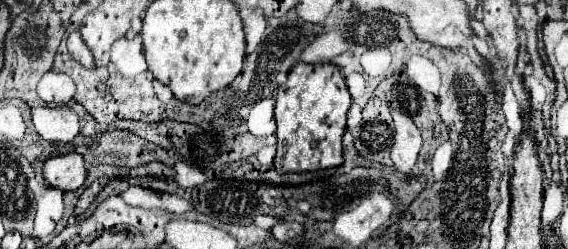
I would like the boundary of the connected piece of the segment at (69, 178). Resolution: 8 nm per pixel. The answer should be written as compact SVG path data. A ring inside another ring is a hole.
M64 154L50 158L44 164L44 178L48 186L72 192L78 190L88 174L88 166L80 154Z

